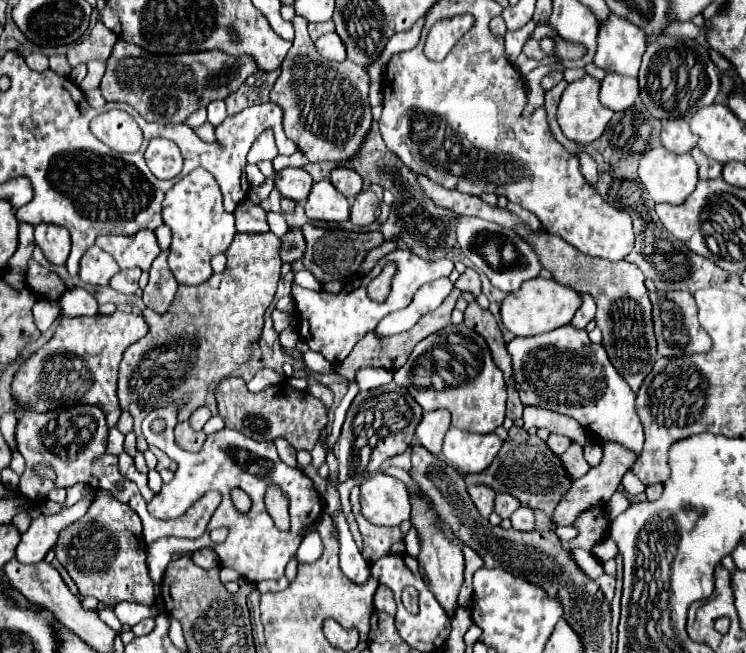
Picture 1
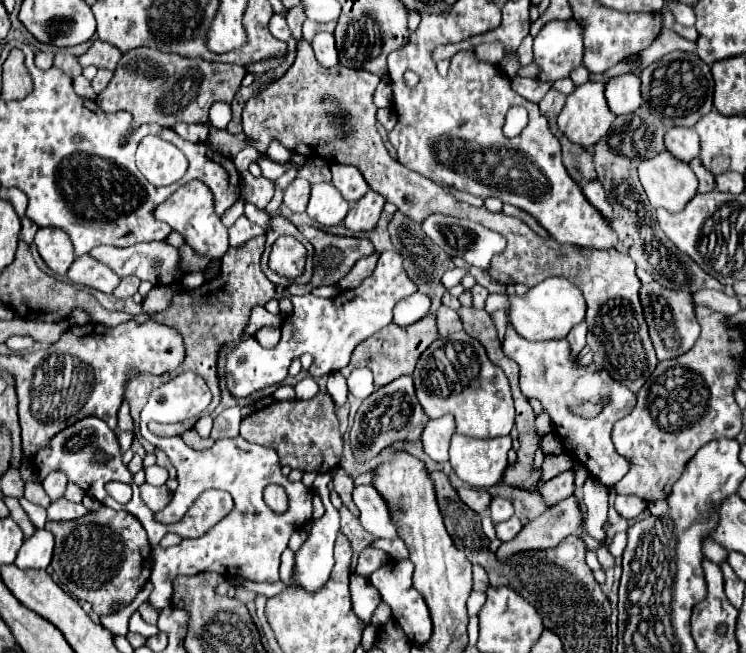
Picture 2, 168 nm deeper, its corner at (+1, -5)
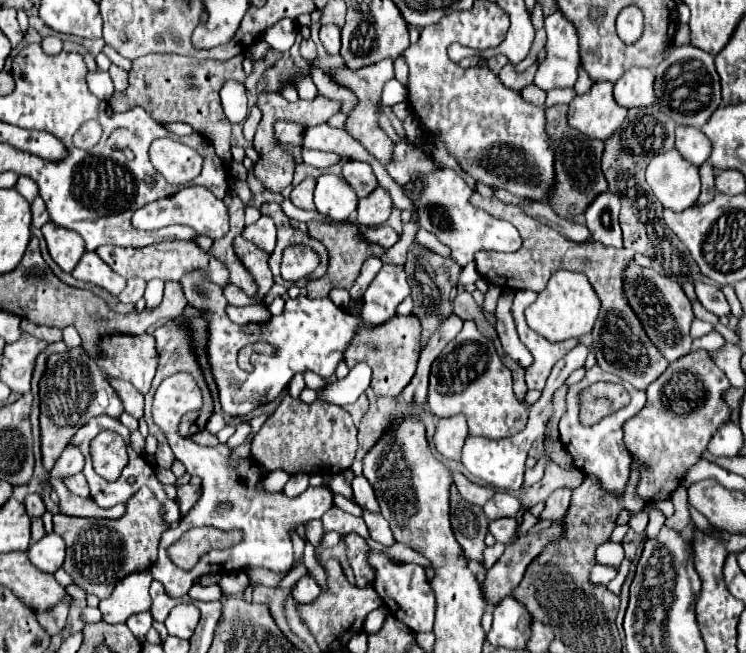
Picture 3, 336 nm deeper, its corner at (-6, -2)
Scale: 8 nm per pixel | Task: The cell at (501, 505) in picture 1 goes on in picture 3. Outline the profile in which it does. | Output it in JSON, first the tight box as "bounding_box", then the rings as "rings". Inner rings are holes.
{"bounding_box":[484,491,518,519],"rings":[[[496,491],[494,497],[484,505],[484,513],[488,519],[514,517],[518,513],[518,499],[512,493]]]}

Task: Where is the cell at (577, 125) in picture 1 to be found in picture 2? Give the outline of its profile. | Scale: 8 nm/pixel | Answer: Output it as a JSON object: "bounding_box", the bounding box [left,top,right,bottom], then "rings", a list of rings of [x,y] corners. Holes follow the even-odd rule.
{"bounding_box":[557,82,615,148],"rings":[[[585,82],[575,86],[567,96],[567,102],[557,118],[559,130],[575,144],[591,148],[597,144],[609,130],[615,114],[611,114],[605,96],[603,82]]]}

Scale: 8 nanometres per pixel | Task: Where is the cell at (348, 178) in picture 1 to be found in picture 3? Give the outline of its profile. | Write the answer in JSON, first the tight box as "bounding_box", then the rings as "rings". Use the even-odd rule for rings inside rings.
{"bounding_box":[342,161,378,197],"rings":[[[346,161],[344,169],[342,169],[342,175],[348,181],[348,185],[356,191],[358,197],[366,197],[378,187],[378,179],[372,173],[372,167],[368,163]]]}

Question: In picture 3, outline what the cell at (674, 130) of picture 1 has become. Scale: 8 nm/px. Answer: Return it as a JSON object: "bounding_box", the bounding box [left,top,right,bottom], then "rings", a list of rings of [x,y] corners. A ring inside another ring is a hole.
{"bounding_box":[676,127,712,167],"rings":[[[676,127],[676,149],[686,161],[700,167],[712,153],[710,139],[696,127]]]}

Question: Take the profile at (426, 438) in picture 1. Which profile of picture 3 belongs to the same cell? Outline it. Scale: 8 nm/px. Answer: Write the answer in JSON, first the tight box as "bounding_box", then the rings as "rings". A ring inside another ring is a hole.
{"bounding_box":[434,415,468,461],"rings":[[[454,415],[454,417],[438,421],[434,443],[436,443],[436,449],[440,455],[444,455],[446,459],[460,461],[460,451],[462,451],[466,437],[468,437],[466,417]]]}

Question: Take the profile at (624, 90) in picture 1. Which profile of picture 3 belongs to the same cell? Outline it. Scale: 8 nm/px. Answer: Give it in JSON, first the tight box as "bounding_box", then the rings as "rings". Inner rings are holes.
{"bounding_box":[614,67,656,107],"rings":[[[634,67],[614,83],[614,99],[622,107],[648,107],[656,101],[654,73]]]}

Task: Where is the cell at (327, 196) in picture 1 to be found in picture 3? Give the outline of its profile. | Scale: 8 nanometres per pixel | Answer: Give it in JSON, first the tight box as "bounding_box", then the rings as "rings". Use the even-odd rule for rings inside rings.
{"bounding_box":[314,175,358,221],"rings":[[[320,175],[314,191],[318,213],[328,215],[332,221],[346,221],[356,211],[358,197],[354,189],[338,175]]]}

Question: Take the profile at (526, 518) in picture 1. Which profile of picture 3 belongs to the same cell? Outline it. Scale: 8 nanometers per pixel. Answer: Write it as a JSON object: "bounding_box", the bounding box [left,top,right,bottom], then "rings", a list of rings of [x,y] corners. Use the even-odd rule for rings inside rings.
{"bounding_box":[488,519,514,543],"rings":[[[494,519],[488,523],[488,531],[494,535],[498,543],[510,543],[510,539],[514,539],[514,519]]]}

